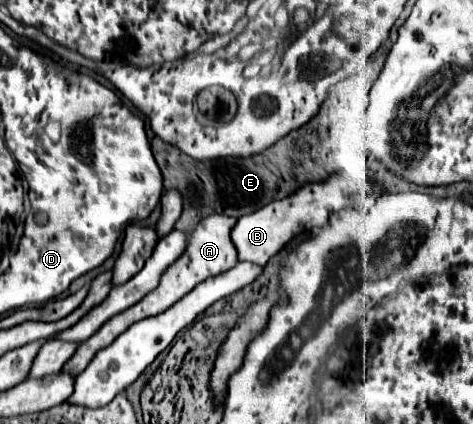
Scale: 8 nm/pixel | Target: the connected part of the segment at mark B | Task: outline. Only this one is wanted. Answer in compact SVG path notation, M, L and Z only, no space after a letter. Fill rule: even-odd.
M331 175L325 183L303 185L293 195L289 195L285 199L279 199L279 201L271 201L269 205L257 209L255 213L239 217L233 231L231 231L231 241L233 241L235 249L237 249L239 261L249 261L249 263L255 263L259 267L265 267L265 263L277 251L281 251L297 233L301 233L305 229L325 227L329 215L343 209L349 203L347 197L345 197L347 193L359 195L359 205L363 207L363 211L367 211L375 203L375 195L379 193L379 189L375 187L373 181L367 181L367 183L359 185L351 177Z

